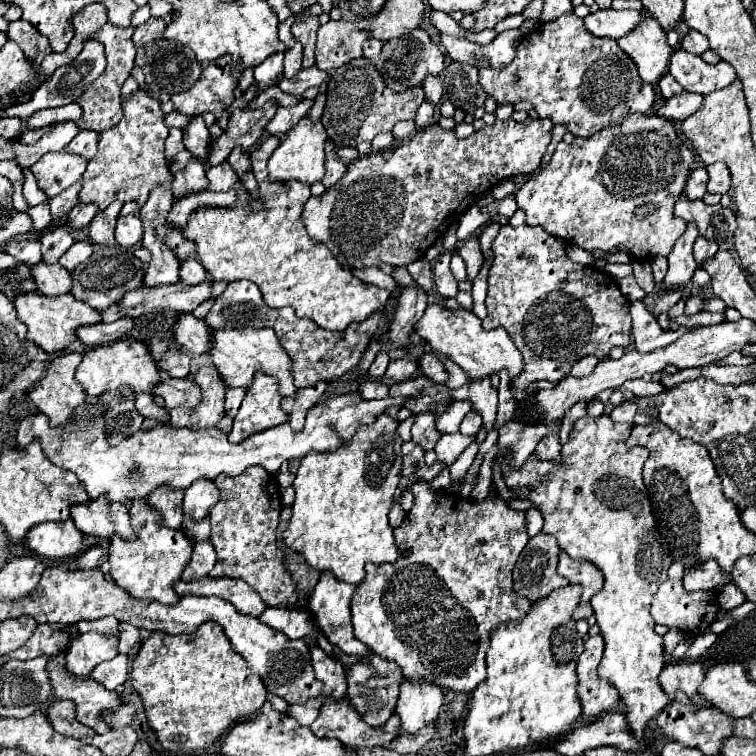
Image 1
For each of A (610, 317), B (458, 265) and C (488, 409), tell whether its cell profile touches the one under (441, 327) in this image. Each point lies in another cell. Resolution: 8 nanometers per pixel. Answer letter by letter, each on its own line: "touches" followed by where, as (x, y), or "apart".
A: touches (514, 345)
B: apart
C: touches (479, 380)

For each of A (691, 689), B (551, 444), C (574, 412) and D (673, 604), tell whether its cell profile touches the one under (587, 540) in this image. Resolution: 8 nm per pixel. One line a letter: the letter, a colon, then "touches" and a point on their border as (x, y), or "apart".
A: touches (660, 684)
B: touches (549, 460)
C: touches (572, 428)
D: touches (652, 601)

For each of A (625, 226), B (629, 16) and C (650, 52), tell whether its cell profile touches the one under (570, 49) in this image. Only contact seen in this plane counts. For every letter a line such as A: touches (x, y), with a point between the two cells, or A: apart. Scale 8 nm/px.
A: touches (613, 125)
B: touches (596, 35)
C: touches (634, 64)

